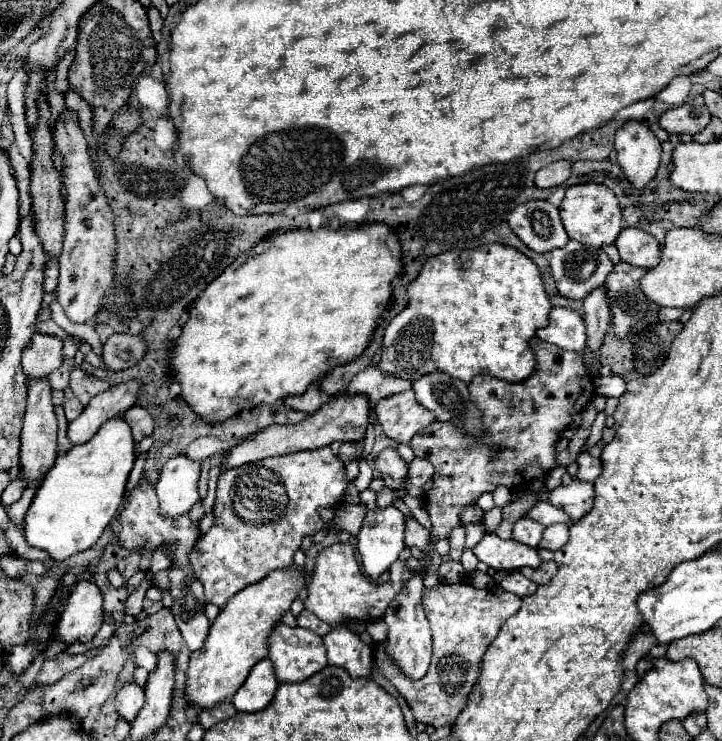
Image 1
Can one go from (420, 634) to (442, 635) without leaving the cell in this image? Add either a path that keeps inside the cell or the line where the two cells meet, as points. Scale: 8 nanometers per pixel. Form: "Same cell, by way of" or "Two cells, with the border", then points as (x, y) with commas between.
Two cells, with the border (385, 642), (387, 643), (388, 654), (400, 666), (402, 672), (412, 680), (424, 679), (426, 674), (431, 672), (433, 637), (422, 602), (425, 589)

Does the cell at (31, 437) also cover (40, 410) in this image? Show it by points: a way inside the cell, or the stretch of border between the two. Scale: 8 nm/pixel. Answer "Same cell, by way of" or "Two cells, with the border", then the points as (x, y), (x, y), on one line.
Same cell, by way of (33, 424)

